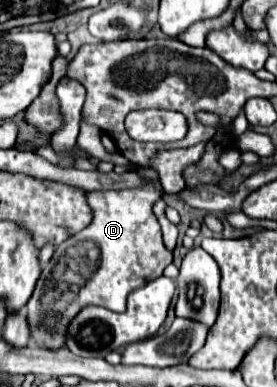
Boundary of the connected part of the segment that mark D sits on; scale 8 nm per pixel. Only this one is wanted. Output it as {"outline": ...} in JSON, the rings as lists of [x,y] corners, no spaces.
{"outline":[[[139,169],[139,175],[143,183],[135,189],[91,191],[87,195],[93,209],[91,225],[55,249],[27,303],[27,323],[33,345],[43,345],[45,349],[65,347],[67,325],[87,305],[123,313],[127,295],[161,277],[163,269],[173,261],[173,253],[163,245],[161,227],[153,213],[155,201],[161,199],[159,173]]]}

